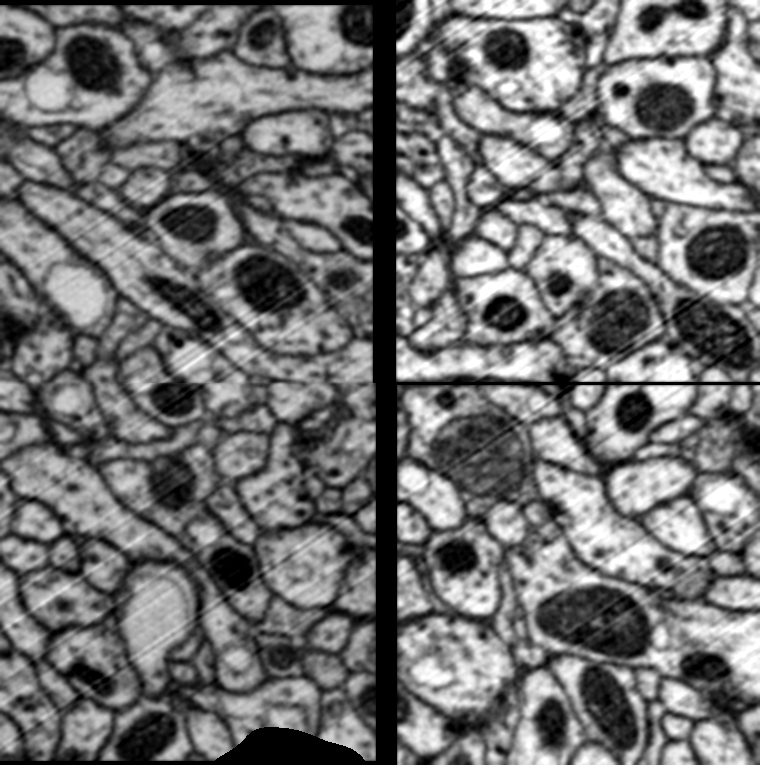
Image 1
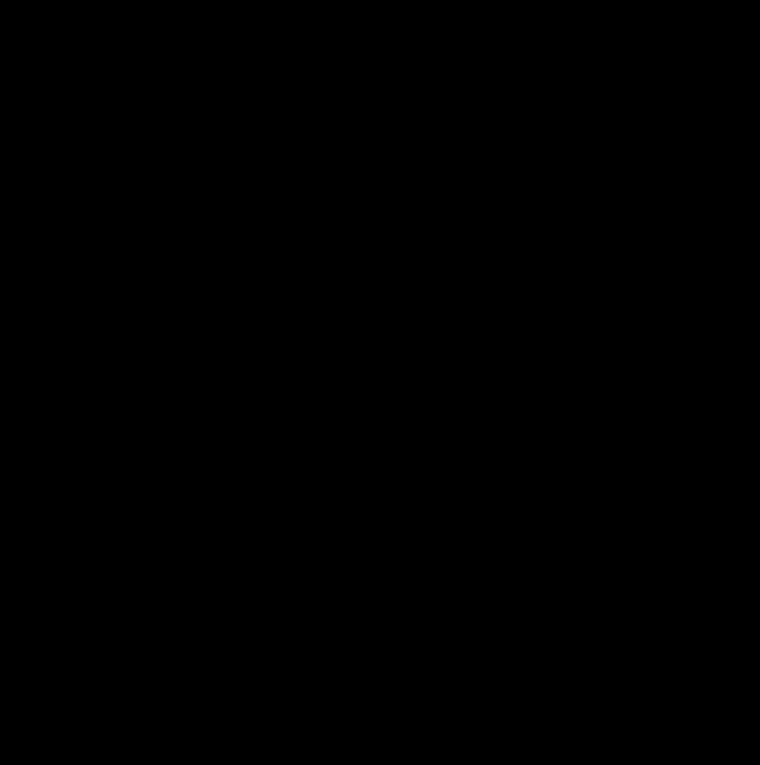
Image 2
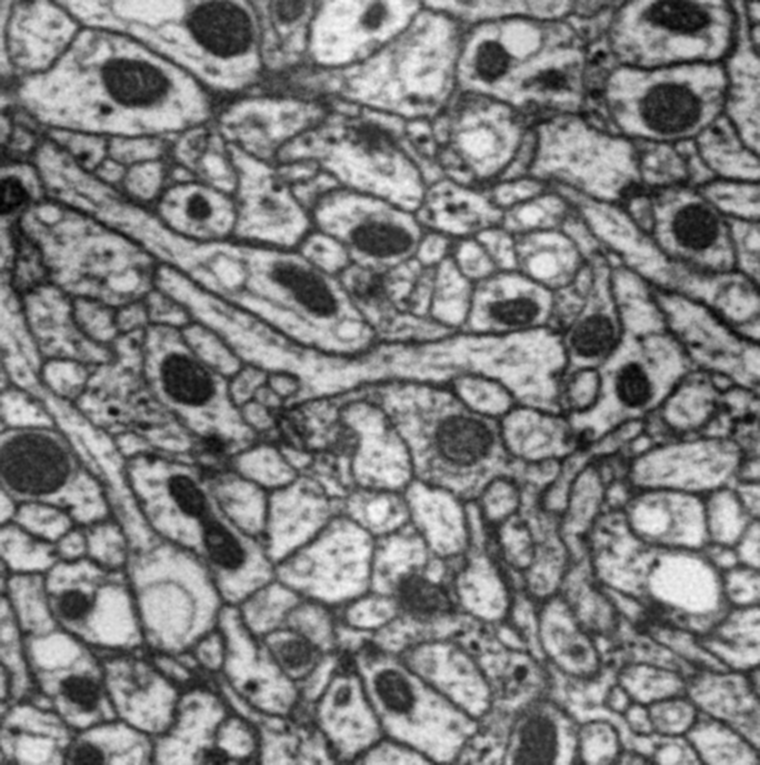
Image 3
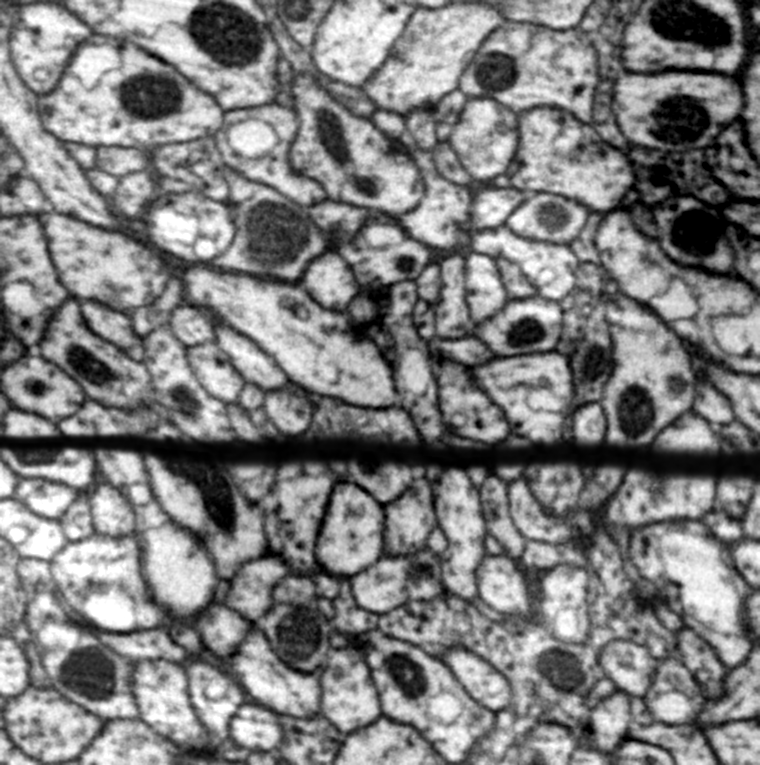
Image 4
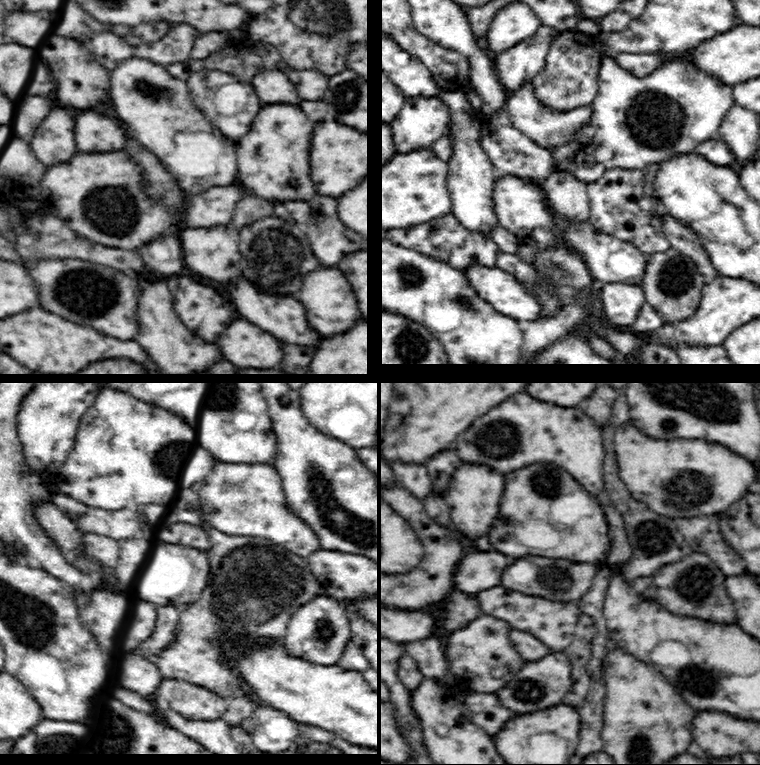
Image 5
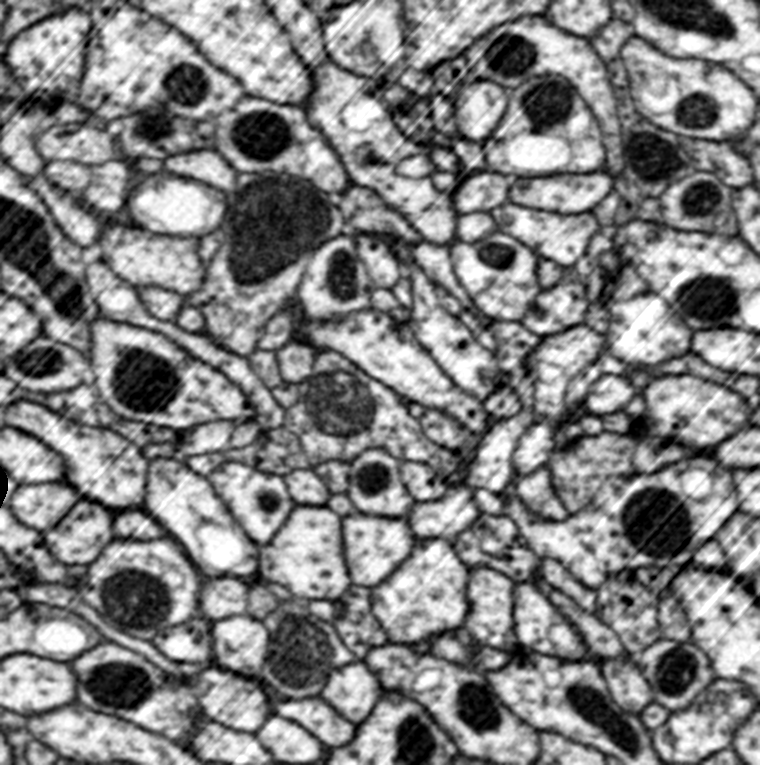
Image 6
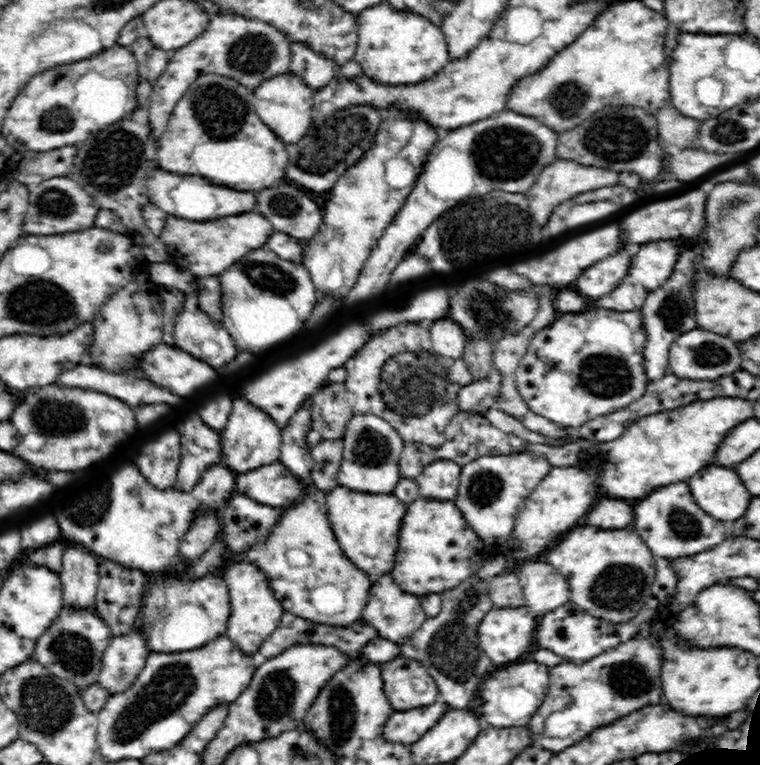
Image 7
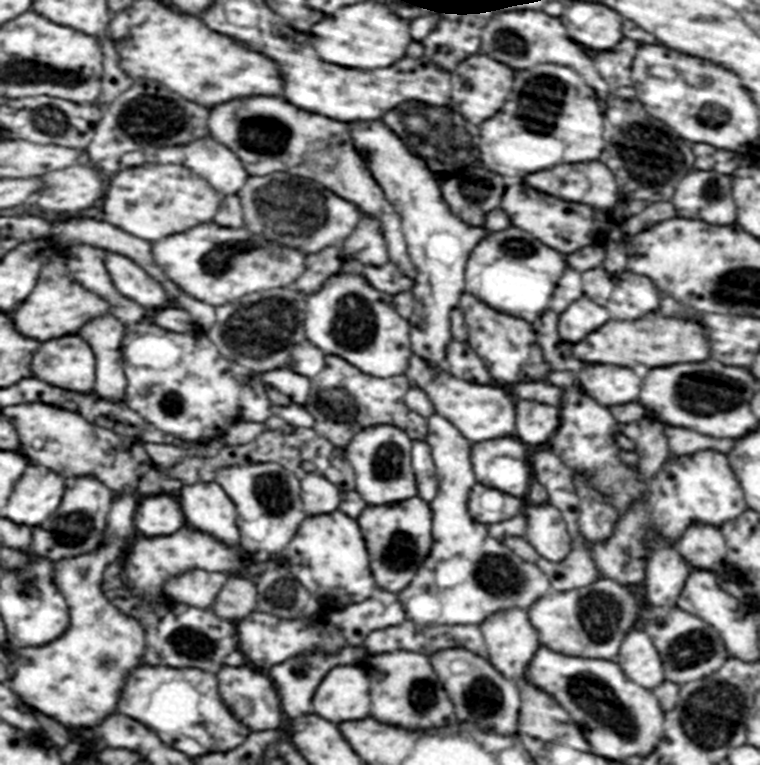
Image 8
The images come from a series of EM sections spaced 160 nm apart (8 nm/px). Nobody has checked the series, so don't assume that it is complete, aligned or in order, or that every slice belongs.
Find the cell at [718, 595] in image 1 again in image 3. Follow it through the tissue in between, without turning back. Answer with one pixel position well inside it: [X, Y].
[744, 587]

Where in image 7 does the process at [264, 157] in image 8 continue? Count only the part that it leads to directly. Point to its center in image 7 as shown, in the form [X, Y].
[507, 153]

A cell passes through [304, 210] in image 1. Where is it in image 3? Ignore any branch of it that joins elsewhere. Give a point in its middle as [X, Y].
[377, 236]

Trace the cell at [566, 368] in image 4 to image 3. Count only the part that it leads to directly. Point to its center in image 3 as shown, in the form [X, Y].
[530, 362]

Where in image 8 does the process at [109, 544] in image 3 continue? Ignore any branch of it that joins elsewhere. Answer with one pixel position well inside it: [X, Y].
[161, 515]

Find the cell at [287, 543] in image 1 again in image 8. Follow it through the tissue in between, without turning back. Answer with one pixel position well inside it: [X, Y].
[398, 537]

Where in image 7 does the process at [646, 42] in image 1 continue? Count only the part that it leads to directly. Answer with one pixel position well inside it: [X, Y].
[70, 12]

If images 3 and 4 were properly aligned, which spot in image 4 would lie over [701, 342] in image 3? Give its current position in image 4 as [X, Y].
[700, 374]

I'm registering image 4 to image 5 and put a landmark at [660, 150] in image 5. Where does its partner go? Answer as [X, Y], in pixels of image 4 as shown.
[661, 524]

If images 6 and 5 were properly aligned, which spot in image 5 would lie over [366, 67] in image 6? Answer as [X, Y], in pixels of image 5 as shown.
[351, 433]

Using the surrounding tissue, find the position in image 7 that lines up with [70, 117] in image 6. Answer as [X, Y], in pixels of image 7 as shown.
[697, 132]

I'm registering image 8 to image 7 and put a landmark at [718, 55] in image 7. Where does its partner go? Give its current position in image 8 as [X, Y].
[48, 42]

